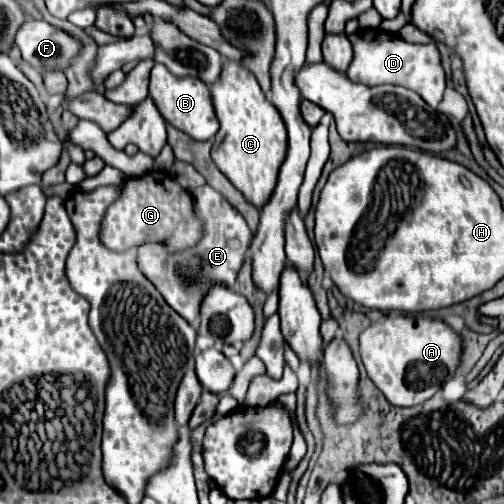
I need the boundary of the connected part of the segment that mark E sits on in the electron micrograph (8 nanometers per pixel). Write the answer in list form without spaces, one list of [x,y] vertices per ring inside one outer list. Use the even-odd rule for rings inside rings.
[[[200,186],[192,192],[196,198],[196,214],[204,220],[204,236],[202,242],[192,248],[192,252],[180,252],[180,256],[168,256],[160,246],[140,246],[138,248],[138,268],[148,280],[156,286],[156,290],[164,296],[166,304],[170,304],[184,320],[196,320],[196,308],[200,304],[200,296],[204,296],[204,288],[208,288],[208,280],[220,280],[228,286],[234,284],[236,274],[244,262],[244,254],[250,248],[252,232],[242,218],[242,214],[214,188]]]

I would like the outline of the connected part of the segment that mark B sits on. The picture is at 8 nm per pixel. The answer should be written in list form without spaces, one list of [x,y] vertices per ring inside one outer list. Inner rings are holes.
[[[154,64],[150,72],[150,96],[156,100],[156,106],[160,108],[166,122],[180,128],[182,132],[188,132],[188,136],[196,140],[210,140],[218,132],[218,120],[212,108],[208,86],[202,80],[196,80],[196,76],[180,78],[166,70],[164,64]]]

